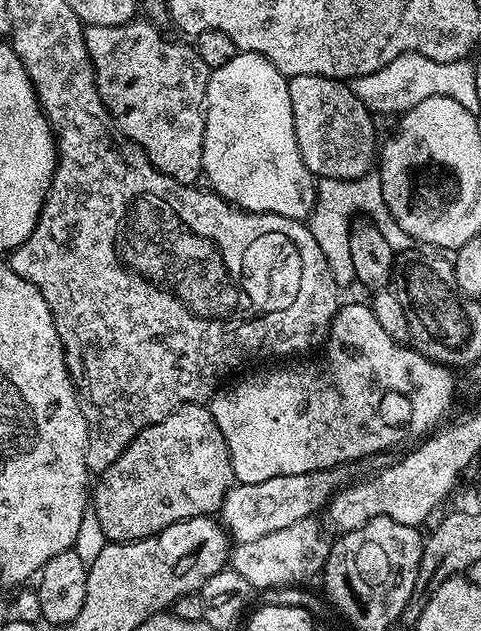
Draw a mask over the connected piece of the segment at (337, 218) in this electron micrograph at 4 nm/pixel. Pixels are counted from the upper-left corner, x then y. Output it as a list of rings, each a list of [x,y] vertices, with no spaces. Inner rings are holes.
[[[370,171],[362,175],[361,178],[353,179],[319,179],[316,182],[314,209],[307,224],[313,233],[314,240],[321,248],[321,253],[325,254],[330,271],[341,289],[347,289],[347,286],[351,283],[354,284],[356,280],[353,273],[353,257],[350,256],[349,250],[349,237],[351,236],[351,224],[357,217],[355,216],[357,213],[365,214],[362,216],[365,216],[377,229],[381,230],[385,239],[389,241],[390,247],[396,253],[409,253],[416,248],[425,257],[441,257],[442,260],[447,260],[452,265],[457,261],[458,248],[439,248],[425,242],[416,243],[405,229],[401,229],[396,219],[389,213],[388,206],[385,205],[378,172]]]

